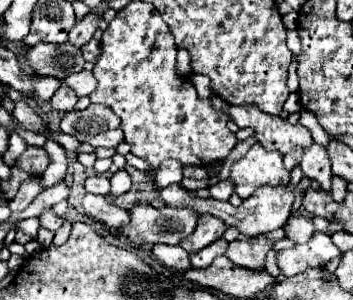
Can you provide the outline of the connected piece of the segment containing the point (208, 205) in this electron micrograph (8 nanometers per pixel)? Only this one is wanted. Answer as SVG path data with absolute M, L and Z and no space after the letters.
M302 178L302 182L300 182L292 192L288 192L288 190L284 190L284 188L258 188L258 190L254 192L254 196L246 198L246 200L242 202L242 206L238 206L238 208L234 208L230 202L204 200L204 198L190 196L188 190L184 190L180 184L172 184L170 188L160 190L160 196L164 198L166 204L198 208L200 214L210 212L210 214L222 218L228 226L238 228L240 234L244 234L244 236L248 236L248 238L256 238L256 236L260 236L260 234L268 234L268 232L272 232L272 230L276 230L276 228L282 228L282 226L286 224L286 220L288 220L290 214L292 214L292 212L290 212L290 208L292 208L290 204L292 204L292 200L300 194L300 188L302 188L302 186L310 186L310 180L308 180L308 178Z

